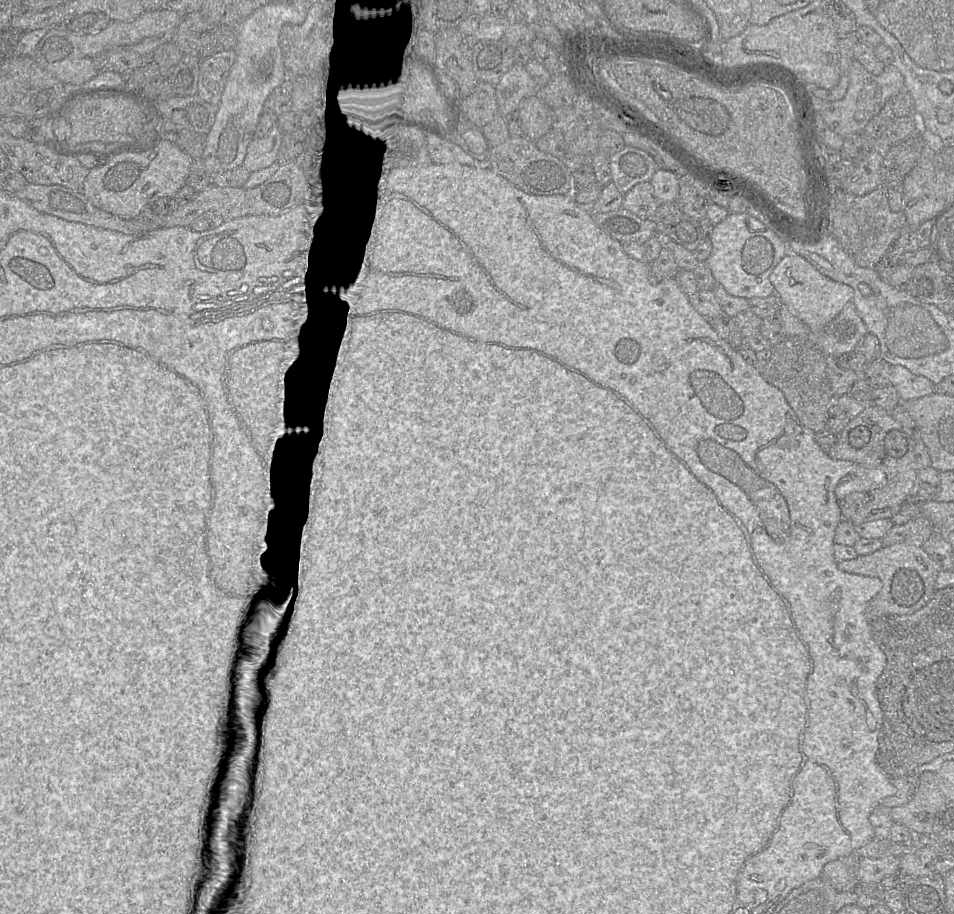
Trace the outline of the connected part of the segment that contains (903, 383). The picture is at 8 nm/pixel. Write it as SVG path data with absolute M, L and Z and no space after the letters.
M891 366L891 385L897 390L901 401L922 398L934 393L934 384L927 378L911 373L903 366Z

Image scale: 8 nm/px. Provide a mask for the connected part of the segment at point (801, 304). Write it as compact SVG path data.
M787 253L769 276L781 305L787 307L812 332L822 331L852 301L852 287L821 274L803 257Z

